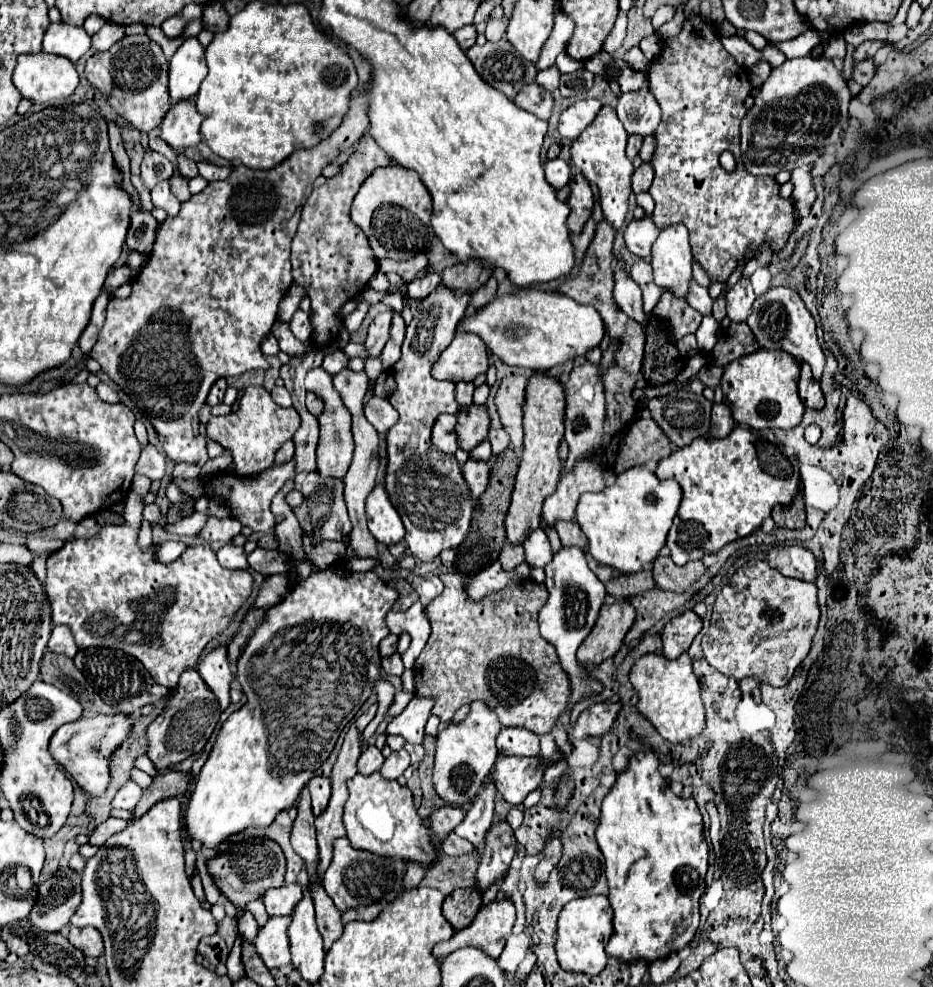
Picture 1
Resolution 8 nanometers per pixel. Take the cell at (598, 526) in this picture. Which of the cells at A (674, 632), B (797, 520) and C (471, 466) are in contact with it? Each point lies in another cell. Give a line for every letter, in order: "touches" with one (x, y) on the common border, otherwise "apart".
A: apart
B: apart
C: apart

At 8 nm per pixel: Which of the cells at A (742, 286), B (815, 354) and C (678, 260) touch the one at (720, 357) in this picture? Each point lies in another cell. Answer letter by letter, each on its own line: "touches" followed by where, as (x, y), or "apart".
A: touches (739, 322)
B: touches (752, 334)
C: apart

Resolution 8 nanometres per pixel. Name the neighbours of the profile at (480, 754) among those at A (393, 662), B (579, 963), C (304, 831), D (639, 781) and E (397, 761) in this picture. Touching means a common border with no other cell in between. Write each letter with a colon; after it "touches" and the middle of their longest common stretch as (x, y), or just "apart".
A: apart
B: apart
C: apart
D: apart
E: apart

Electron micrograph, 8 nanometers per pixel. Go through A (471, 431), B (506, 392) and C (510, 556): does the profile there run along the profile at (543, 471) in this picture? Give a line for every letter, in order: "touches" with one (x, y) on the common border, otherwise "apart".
A: apart
B: touches (523, 416)
C: touches (513, 543)

